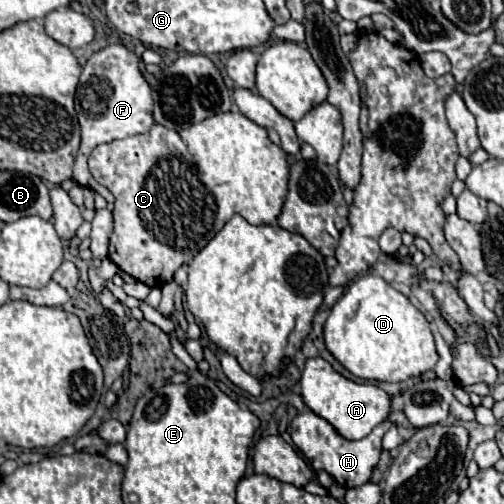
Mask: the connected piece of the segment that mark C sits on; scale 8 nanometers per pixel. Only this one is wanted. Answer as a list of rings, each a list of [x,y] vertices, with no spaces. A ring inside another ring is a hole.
[[[240,112],[210,116],[180,134],[154,124],[146,134],[96,146],[88,158],[88,168],[94,180],[116,196],[110,260],[132,278],[150,286],[170,282],[174,272],[194,258],[194,254],[198,254],[198,250],[202,250],[202,246],[206,246],[206,242],[214,238],[234,214],[240,214],[250,224],[276,224],[288,194],[290,176],[286,152],[272,144],[262,126]]]

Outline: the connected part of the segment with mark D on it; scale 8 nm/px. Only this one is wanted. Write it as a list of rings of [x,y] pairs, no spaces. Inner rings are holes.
[[[374,274],[360,276],[346,286],[324,324],[324,342],[348,372],[364,380],[404,382],[432,370],[438,362],[434,336],[424,312]]]

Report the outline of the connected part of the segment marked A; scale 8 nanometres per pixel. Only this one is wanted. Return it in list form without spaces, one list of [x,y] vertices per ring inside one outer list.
[[[308,358],[302,372],[302,400],[304,404],[326,418],[344,438],[358,440],[370,434],[374,426],[390,416],[390,396],[376,384],[360,384],[338,374],[324,358]]]

